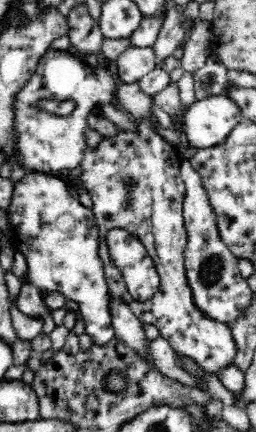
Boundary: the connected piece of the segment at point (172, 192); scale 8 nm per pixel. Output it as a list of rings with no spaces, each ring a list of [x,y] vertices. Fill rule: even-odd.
[[[150,116],[135,118],[134,130],[117,127],[114,136],[105,136],[103,140],[91,148],[85,148],[83,160],[79,164],[81,174],[78,176],[79,188],[84,189],[93,201],[91,208],[99,230],[100,246],[99,257],[105,264],[104,274],[108,285],[109,296],[123,301],[131,313],[144,324],[153,324],[159,329],[160,336],[169,341],[175,355],[189,357],[207,372],[215,373],[215,370],[234,364],[234,357],[238,352],[237,344],[231,335],[230,325],[213,320],[196,307],[193,291],[189,287],[187,270],[184,264],[184,253],[187,245],[187,230],[184,224],[183,202],[186,197],[186,186],[180,175],[180,164],[182,162],[179,148],[167,142],[158,132],[159,124],[154,124]],[[119,228],[127,230],[134,238],[137,238],[147,250],[147,255],[153,260],[157,270],[160,286],[157,294],[144,303],[137,302],[130,297],[126,283],[120,271],[113,265],[109,257],[106,237],[109,230]]]

